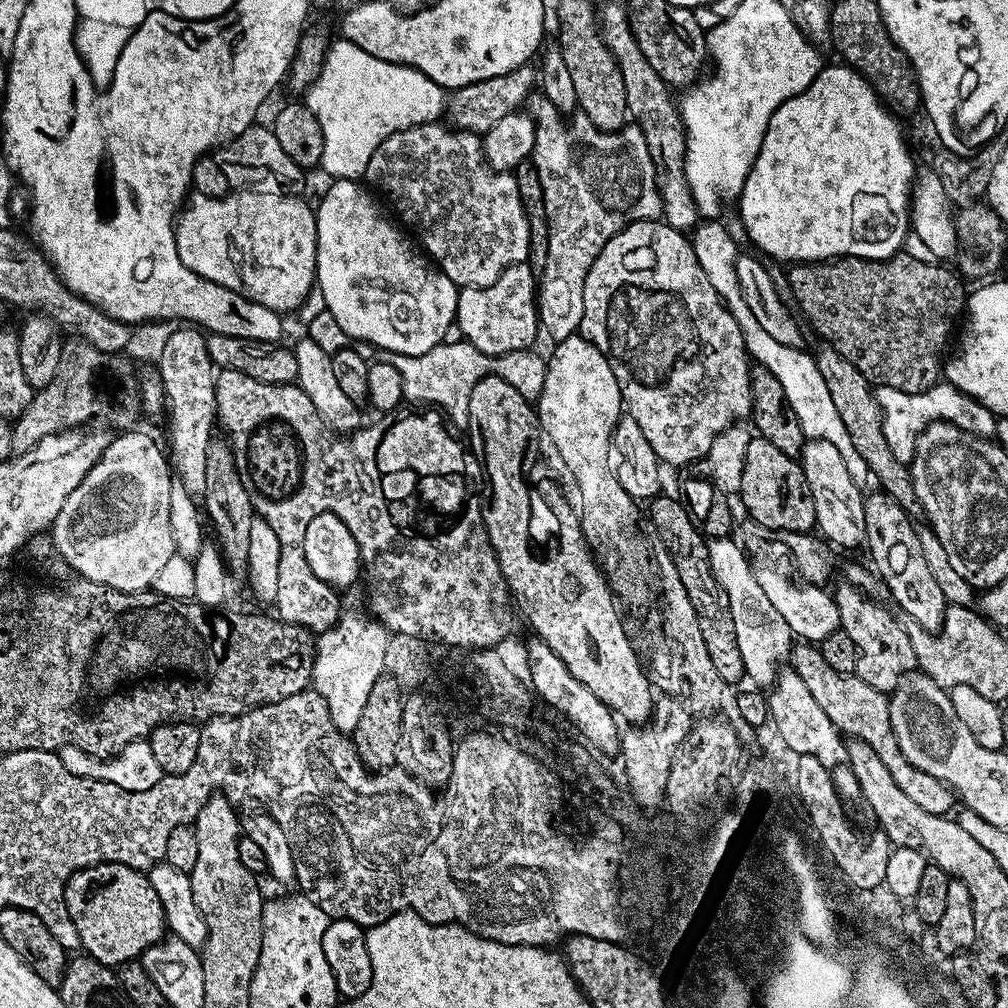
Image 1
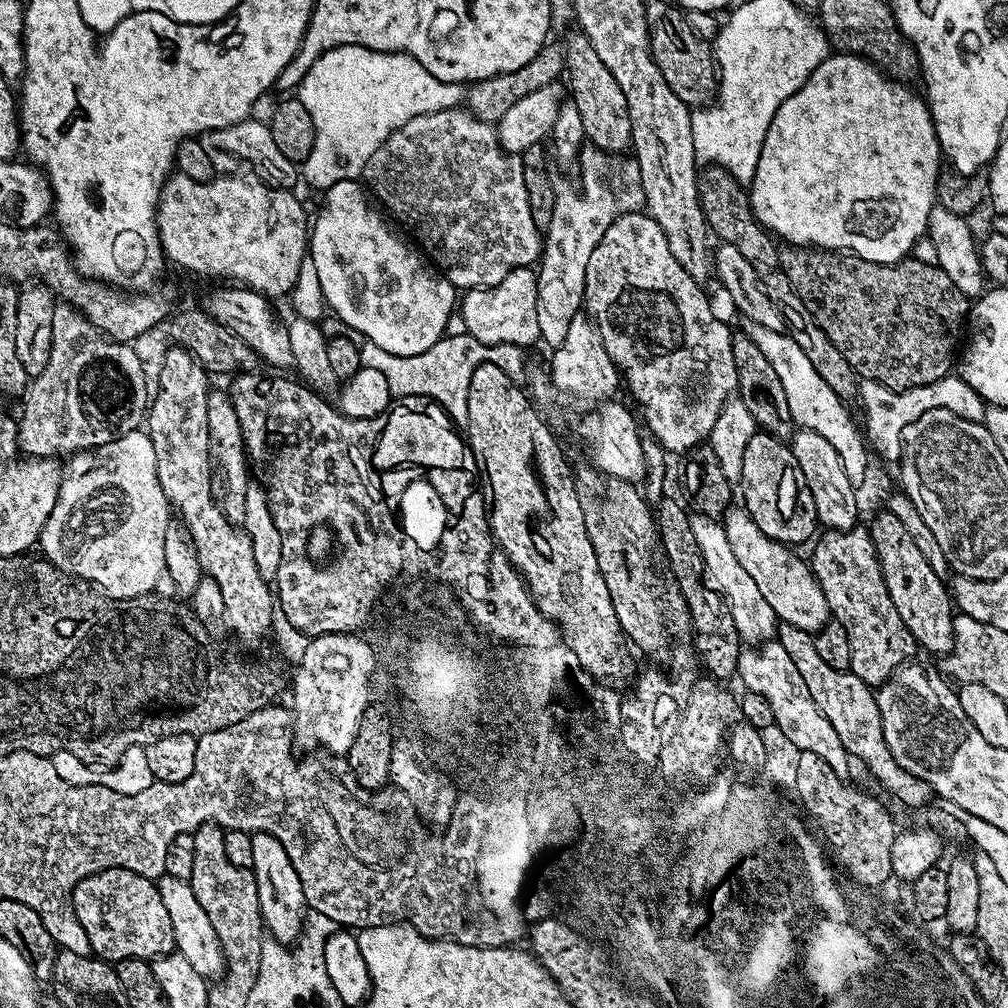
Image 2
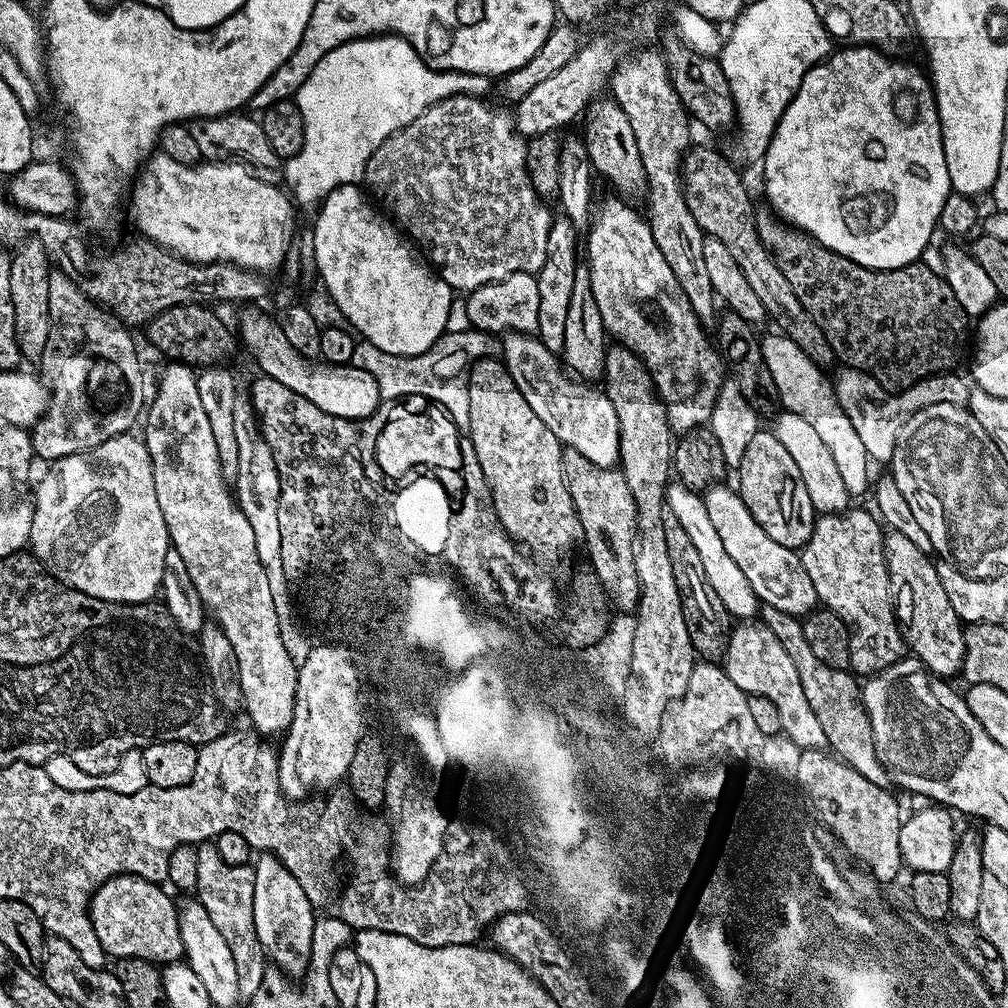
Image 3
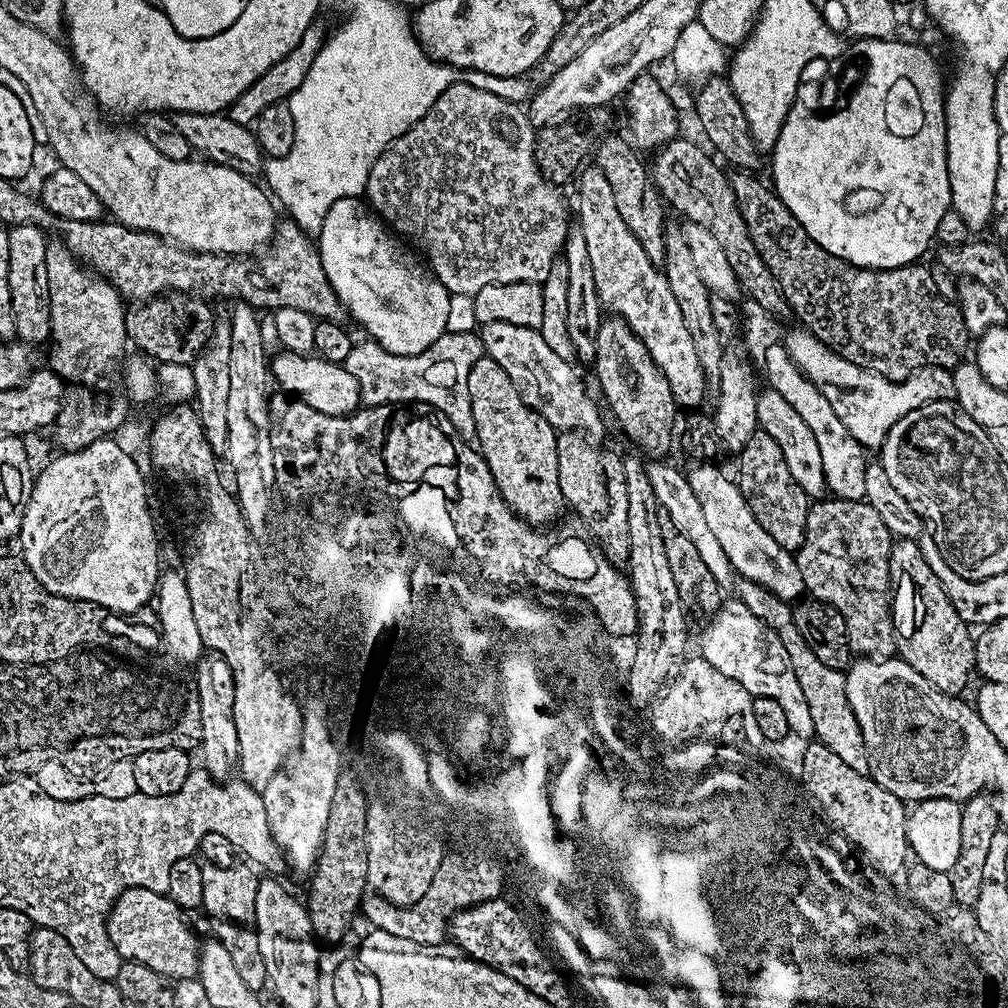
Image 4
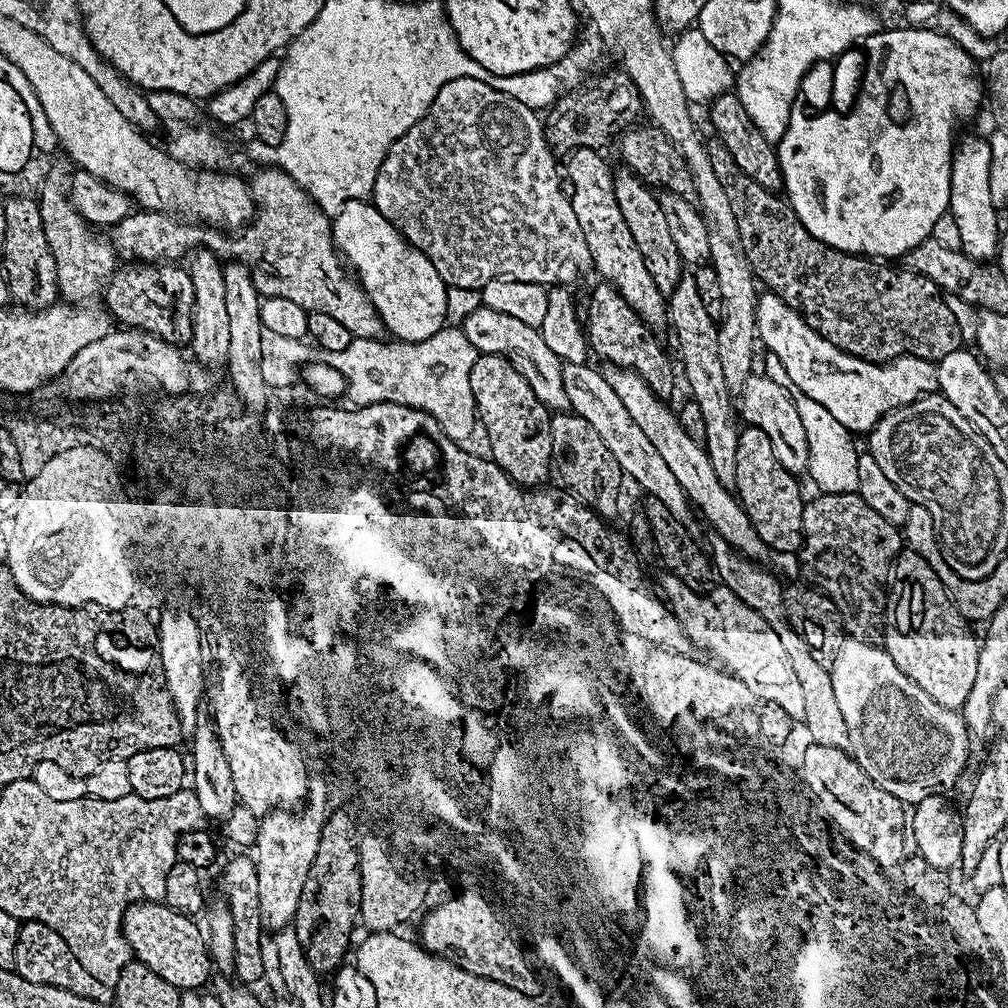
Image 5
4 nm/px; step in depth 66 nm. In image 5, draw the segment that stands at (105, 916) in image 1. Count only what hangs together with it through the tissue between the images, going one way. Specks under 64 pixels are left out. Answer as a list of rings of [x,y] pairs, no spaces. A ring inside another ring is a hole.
[[[155,900],[129,904],[124,911],[124,937],[135,959],[142,961],[154,974],[166,978],[170,986],[181,990],[200,990],[214,972],[205,933],[190,916],[176,912],[170,905]]]

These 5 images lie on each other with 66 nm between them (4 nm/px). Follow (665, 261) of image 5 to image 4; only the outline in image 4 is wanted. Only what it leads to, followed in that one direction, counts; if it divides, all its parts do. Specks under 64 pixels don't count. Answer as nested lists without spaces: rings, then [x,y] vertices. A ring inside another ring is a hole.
[[[605,139],[595,149],[595,167],[606,174],[606,182],[610,182],[610,190],[614,190],[614,206],[618,206],[618,214],[622,214],[622,222],[630,226],[630,234],[642,242],[642,250],[646,250],[646,258],[660,266],[665,263],[664,248],[666,228],[664,228],[664,208],[666,201],[661,196],[652,178],[649,169],[640,161],[640,156],[632,148],[624,148],[620,140]]]

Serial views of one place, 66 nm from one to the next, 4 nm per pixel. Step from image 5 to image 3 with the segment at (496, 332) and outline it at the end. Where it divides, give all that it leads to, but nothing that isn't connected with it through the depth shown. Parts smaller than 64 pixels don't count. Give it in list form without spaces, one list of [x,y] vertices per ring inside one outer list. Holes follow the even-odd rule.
[[[508,334],[503,337],[502,363],[508,369],[510,378],[522,390],[522,398],[530,402],[530,410],[546,422],[546,426],[560,439],[564,448],[573,448],[596,466],[603,468],[616,468],[620,464],[620,427],[618,426],[618,414],[614,414],[614,402],[599,387],[589,386],[579,379],[564,377],[565,365],[557,353],[551,352],[535,335],[532,334]]]

